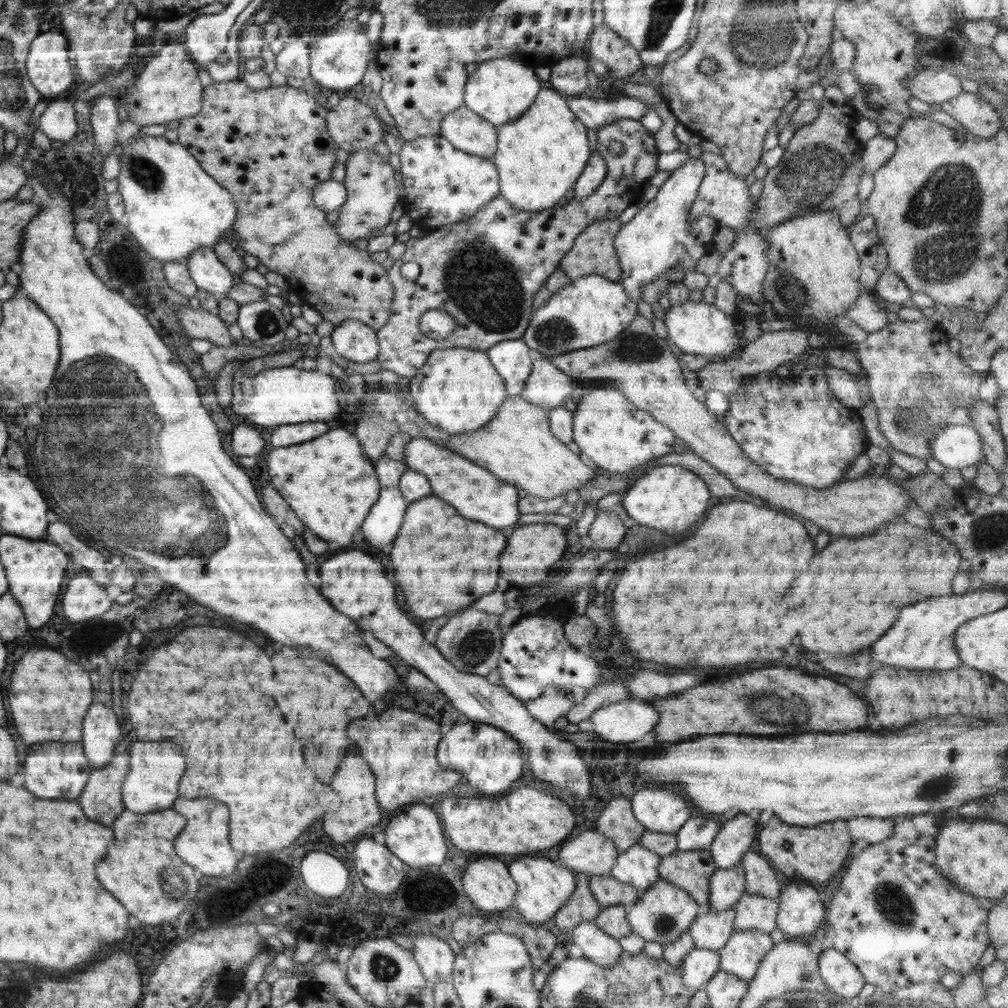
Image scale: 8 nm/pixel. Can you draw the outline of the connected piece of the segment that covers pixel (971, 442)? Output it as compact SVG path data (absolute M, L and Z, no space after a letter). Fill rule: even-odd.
M946 426L929 444L931 456L948 469L966 468L985 460L980 435L971 426Z

